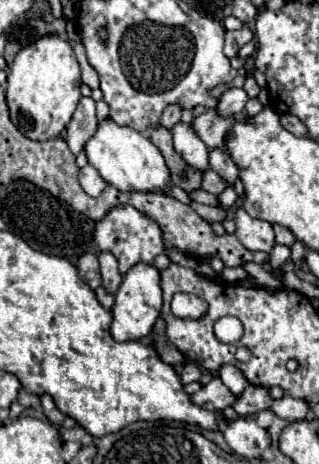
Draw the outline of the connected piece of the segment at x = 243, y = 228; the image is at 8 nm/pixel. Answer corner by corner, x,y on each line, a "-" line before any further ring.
242,208
236,212
236,236
252,252
272,252
276,236
270,222
248,216

